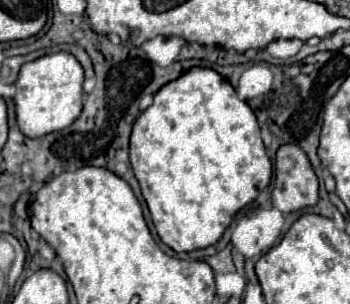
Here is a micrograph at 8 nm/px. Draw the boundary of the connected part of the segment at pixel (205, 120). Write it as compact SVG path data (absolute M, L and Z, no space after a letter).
M192 68L158 90L154 104L134 122L130 164L158 236L174 252L190 252L216 244L236 212L254 202L260 191L270 184L272 176L272 162L262 144L260 126L252 108L236 96L236 90L226 78L210 68Z

